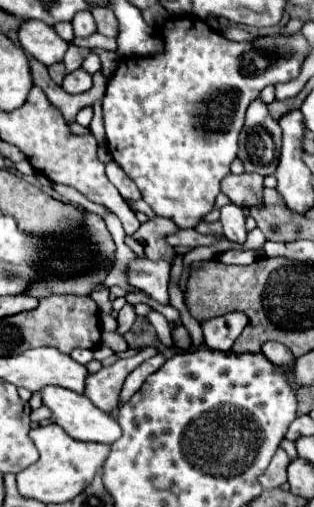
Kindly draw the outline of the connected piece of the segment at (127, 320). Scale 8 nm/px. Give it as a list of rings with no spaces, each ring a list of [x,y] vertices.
[[[124,304],[124,308],[122,308],[120,314],[118,314],[118,328],[116,328],[116,330],[118,330],[120,334],[126,334],[126,332],[132,328],[134,320],[136,320],[134,306],[132,306],[132,304]]]

